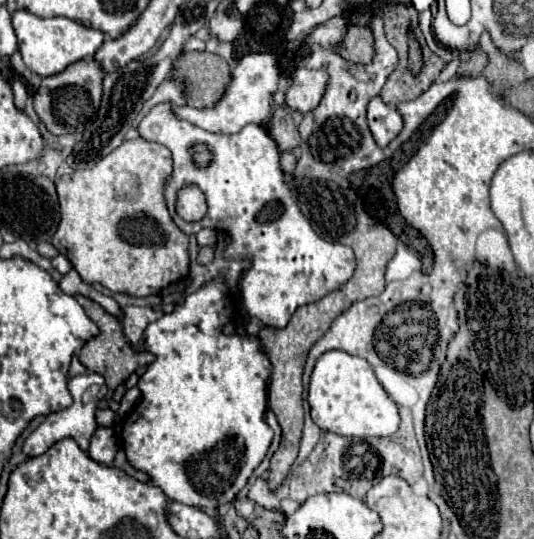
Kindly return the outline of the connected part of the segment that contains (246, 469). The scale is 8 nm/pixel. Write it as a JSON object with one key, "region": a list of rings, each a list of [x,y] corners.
{"region":[[[212,278],[196,292],[188,294],[170,314],[164,314],[146,328],[144,344],[156,360],[138,382],[142,400],[120,426],[122,448],[128,462],[150,474],[152,484],[170,500],[196,508],[218,508],[222,504],[230,504],[246,486],[256,466],[264,460],[274,438],[272,428],[264,420],[266,388],[272,366],[258,338],[224,334],[224,326],[234,312],[228,292],[224,278]]]}

